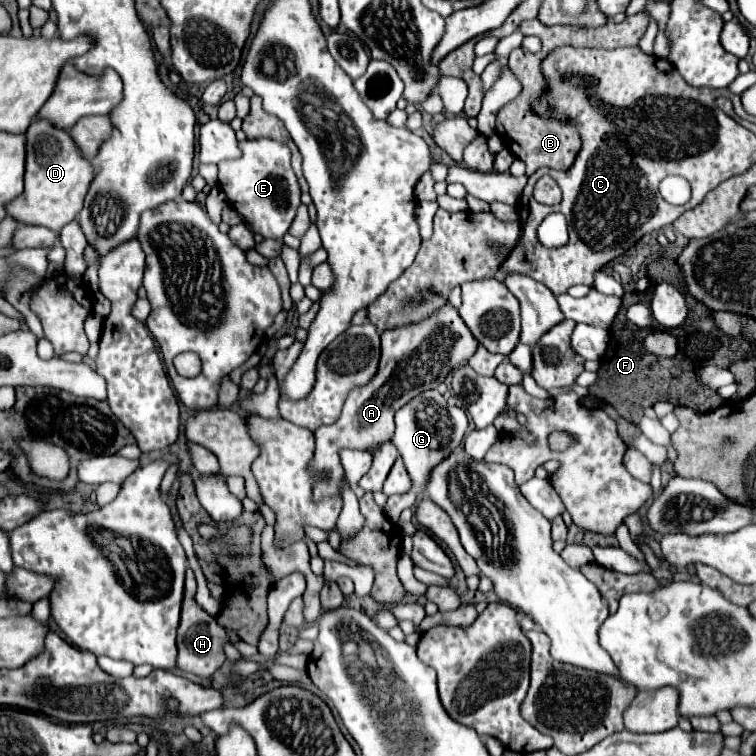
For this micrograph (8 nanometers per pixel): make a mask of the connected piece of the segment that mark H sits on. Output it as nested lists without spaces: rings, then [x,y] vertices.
[[[187,569],[185,576],[185,597],[183,597],[183,609],[181,609],[181,625],[177,631],[177,647],[179,647],[179,655],[177,655],[177,669],[199,675],[201,679],[209,679],[223,663],[225,663],[225,653],[223,653],[223,645],[229,641],[225,629],[209,615],[205,613],[197,603],[195,603],[195,589],[197,589],[197,581],[195,581],[195,573],[193,569]]]

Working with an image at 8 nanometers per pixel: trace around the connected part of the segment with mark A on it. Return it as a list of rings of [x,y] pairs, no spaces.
[[[443,305],[439,311],[427,315],[427,319],[415,321],[415,323],[407,323],[407,325],[399,325],[393,331],[383,331],[381,333],[381,363],[379,363],[379,371],[373,377],[373,381],[367,387],[359,387],[355,391],[349,393],[343,413],[341,417],[333,423],[333,425],[323,425],[315,431],[315,455],[311,461],[311,473],[323,475],[321,481],[317,481],[313,485],[313,497],[321,499],[325,495],[339,495],[339,485],[343,479],[343,467],[339,461],[339,449],[341,447],[349,447],[349,449],[367,449],[371,445],[379,445],[385,441],[393,439],[393,431],[395,431],[395,421],[393,415],[407,405],[415,395],[429,391],[429,389],[437,389],[447,375],[467,363],[471,359],[471,355],[475,355],[477,351],[477,341],[471,335],[471,331],[467,329],[467,325],[463,323],[463,319],[459,317],[457,309],[453,305]]]

